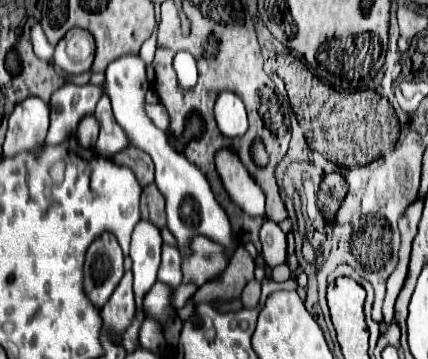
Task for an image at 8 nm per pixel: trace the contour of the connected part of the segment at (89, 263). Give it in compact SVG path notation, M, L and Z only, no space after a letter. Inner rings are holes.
M105 232L89 246L83 274L83 290L87 298L101 308L123 278L123 252L113 234Z

